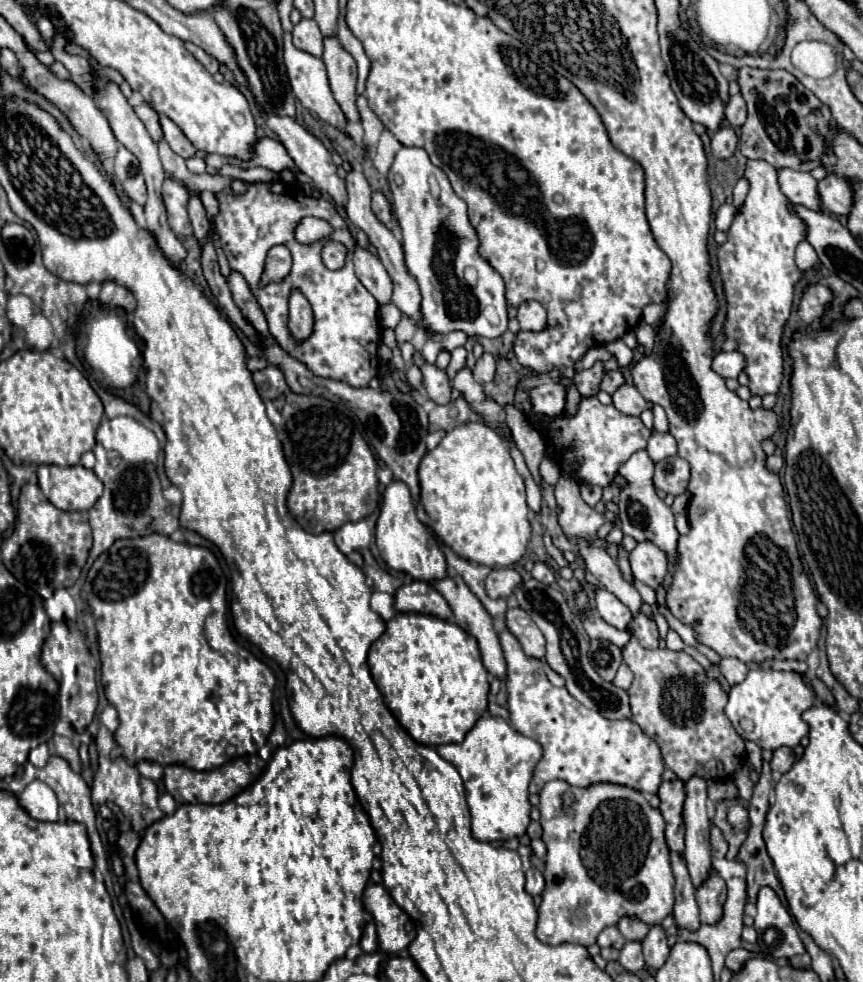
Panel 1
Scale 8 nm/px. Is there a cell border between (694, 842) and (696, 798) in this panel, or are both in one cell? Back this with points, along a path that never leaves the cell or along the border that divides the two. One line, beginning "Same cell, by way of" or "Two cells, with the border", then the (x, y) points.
Same cell, by way of (692, 806)

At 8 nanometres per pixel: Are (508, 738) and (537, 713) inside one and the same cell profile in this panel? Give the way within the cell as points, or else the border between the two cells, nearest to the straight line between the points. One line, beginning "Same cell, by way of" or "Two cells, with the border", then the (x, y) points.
Two cells, with the border (508, 720), (517, 732), (527, 736), (527, 738), (535, 739), (540, 744), (540, 747), (543, 747), (543, 757), (536, 765), (529, 789)

